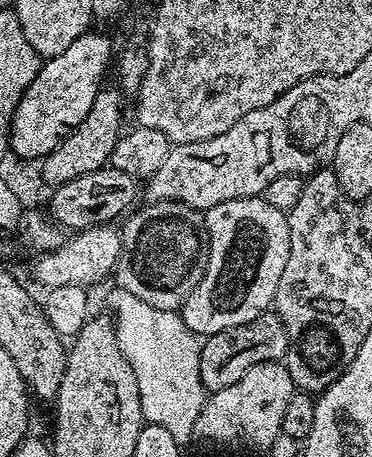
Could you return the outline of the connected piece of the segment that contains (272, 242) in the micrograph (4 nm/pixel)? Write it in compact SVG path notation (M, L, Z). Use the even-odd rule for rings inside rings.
M262 197L232 199L208 208L204 212L207 232L207 258L205 272L199 285L187 297L179 309L181 320L198 337L223 333L223 329L235 329L235 325L247 325L272 308L273 298L279 289L279 277L283 277L283 265L289 256L289 217L275 209Z

